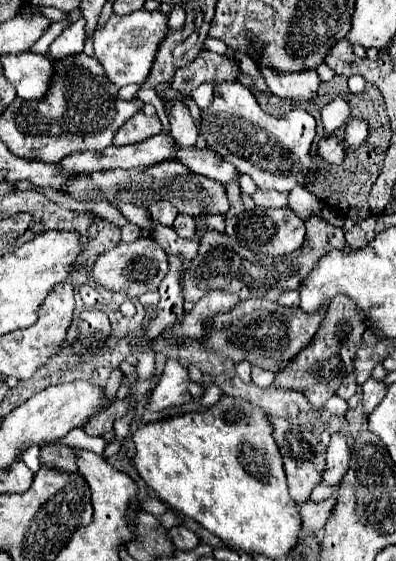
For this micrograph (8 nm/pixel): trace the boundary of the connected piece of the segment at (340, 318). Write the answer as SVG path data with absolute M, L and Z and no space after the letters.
M340 295L332 299L326 317L320 323L320 329L316 331L316 337L312 337L312 343L300 351L288 367L284 367L280 373L276 373L274 385L284 389L296 389L304 393L314 405L314 409L324 409L326 401L336 393L340 387L340 381L354 369L354 357L358 347L362 345L362 333L366 331L364 319L360 317L360 311L348 297Z

